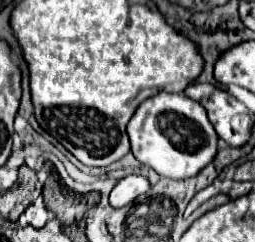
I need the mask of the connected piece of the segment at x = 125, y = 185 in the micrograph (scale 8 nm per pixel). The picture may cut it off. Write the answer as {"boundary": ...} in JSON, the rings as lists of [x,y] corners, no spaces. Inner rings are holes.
{"boundary":[[[125,176],[123,180],[117,182],[117,186],[113,188],[109,202],[113,208],[121,208],[125,204],[129,204],[131,200],[135,200],[139,194],[145,194],[149,190],[149,180],[145,176]]]}

